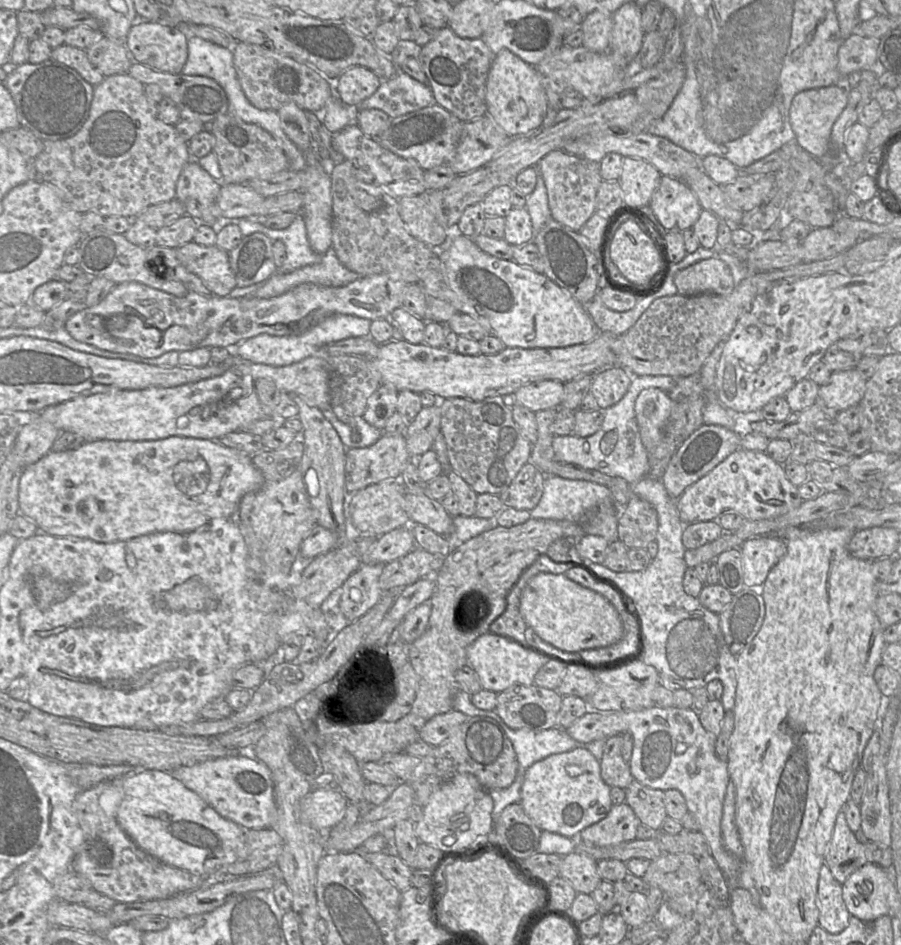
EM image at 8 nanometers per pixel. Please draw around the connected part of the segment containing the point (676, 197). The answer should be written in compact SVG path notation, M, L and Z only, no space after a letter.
M670 176L661 177L649 207L665 231L680 232L692 228L703 210L690 187Z

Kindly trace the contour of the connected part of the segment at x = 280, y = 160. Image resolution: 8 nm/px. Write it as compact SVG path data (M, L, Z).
M226 113L217 117L206 128L214 136L212 151L222 173L221 183L246 184L251 179L266 179L289 169L289 160L279 142L257 124L247 123Z

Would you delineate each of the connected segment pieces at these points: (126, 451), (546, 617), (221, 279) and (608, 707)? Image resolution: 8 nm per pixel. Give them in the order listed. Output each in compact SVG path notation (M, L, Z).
M169 436L159 440L120 441L96 440L83 442L79 447L66 451L50 451L37 462L24 467L19 481L19 513L31 520L42 533L56 537L78 537L96 542L114 542L156 532L189 532L219 518L231 518L238 510L244 495L258 490L264 478L252 458L234 448L222 445L217 440Z
M539 573L532 577L520 597L520 613L527 626L544 641L565 652L580 652L617 643L624 635L621 616L603 595L570 580L565 574Z
M194 241L187 242L176 250L178 259L186 269L197 275L215 296L228 296L237 286L229 264L229 251Z
M636 659L592 671L596 677L597 688L585 698L591 708L600 711L639 711L654 706L652 695L659 685L659 675L653 666Z

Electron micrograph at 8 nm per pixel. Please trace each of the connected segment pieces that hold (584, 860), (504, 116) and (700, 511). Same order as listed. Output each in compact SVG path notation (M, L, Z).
M573 851L562 857L560 876L568 880L577 893L591 895L602 881L597 863L586 853Z
M502 49L494 55L486 81L487 114L510 137L539 129L548 112L548 99L536 68L520 57Z
M738 448L708 474L685 489L677 499L679 517L684 524L715 520L723 511L733 509L745 520L782 516L803 502L797 486L787 478L782 464L764 451Z

